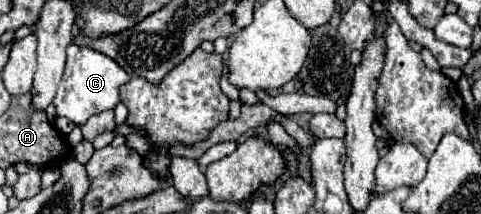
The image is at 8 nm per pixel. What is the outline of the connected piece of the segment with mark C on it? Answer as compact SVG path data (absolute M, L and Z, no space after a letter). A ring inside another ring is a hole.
M68 46L68 60L66 60L66 70L62 76L62 82L58 86L58 94L54 98L54 106L58 116L66 116L74 124L82 126L90 116L102 112L102 110L112 110L118 102L118 88L126 84L130 76L112 60L106 58L104 54L98 54L96 50L84 48L84 46Z

